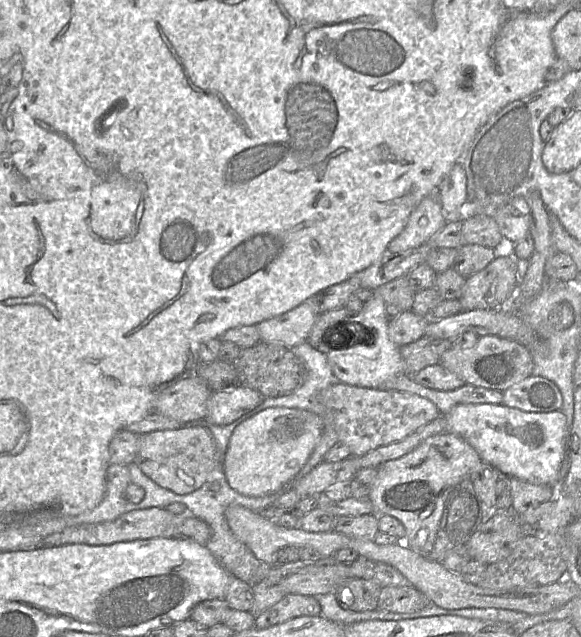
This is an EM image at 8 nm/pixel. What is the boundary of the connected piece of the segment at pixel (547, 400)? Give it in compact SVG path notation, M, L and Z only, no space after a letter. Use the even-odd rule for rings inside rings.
M529 376L503 391L502 404L527 412L552 412L563 404L561 391L551 380Z

